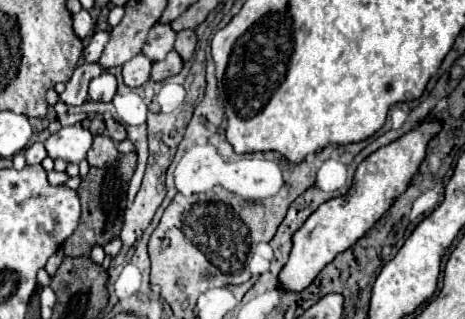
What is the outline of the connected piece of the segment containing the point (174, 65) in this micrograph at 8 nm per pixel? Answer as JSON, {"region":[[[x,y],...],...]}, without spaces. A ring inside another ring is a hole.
{"region":[[[171,50],[163,60],[159,60],[159,62],[153,64],[151,80],[165,80],[165,78],[169,78],[173,74],[179,74],[181,68],[183,68],[181,56],[175,50]]]}

